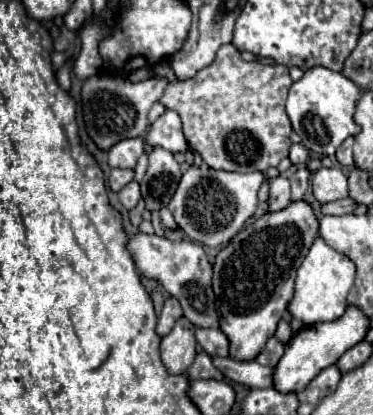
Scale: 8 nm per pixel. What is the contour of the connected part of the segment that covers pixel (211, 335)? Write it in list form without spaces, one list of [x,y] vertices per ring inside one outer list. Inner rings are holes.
[[[196,328],[196,340],[212,356],[230,356],[230,340],[222,330]]]

